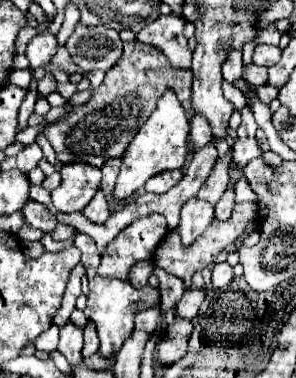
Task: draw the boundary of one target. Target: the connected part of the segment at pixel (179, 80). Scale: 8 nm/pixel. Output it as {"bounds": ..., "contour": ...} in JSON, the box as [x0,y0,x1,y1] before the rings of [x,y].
{"bounds":[44,40,194,168],"contour":[[[138,40],[124,42],[124,54],[118,64],[110,68],[110,72],[106,72],[102,86],[92,92],[88,102],[76,106],[60,122],[44,128],[44,136],[52,144],[56,158],[62,164],[88,162],[100,168],[110,158],[122,158],[122,152],[126,150],[128,142],[134,138],[138,128],[156,108],[156,102],[162,92],[174,90],[192,120],[194,110],[190,108],[190,84],[190,68],[172,66],[160,48],[142,44]]]}

